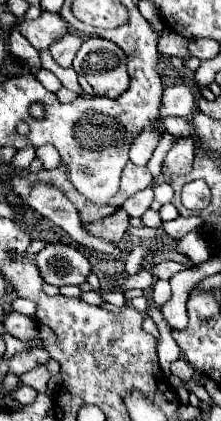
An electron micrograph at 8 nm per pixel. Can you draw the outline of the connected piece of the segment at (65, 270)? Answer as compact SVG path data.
M50 243L36 255L40 275L46 283L64 287L64 285L82 285L90 275L92 267L88 259L70 245Z

